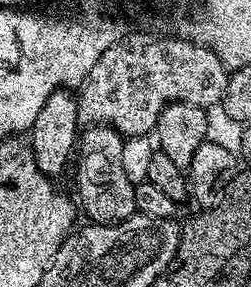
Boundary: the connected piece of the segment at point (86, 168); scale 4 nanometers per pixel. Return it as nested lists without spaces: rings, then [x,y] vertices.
[[[87,125],[86,128],[82,130],[81,140],[77,145],[77,165],[79,161],[79,171],[75,175],[76,181],[79,183],[79,201],[78,204],[81,206],[83,204],[83,209],[87,212],[86,220],[88,222],[97,224],[97,225],[116,225],[122,221],[127,221],[129,218],[135,216],[137,210],[135,207],[135,186],[133,183],[129,183],[129,178],[125,175],[125,167],[121,167],[121,151],[123,150],[124,138],[120,134],[116,133],[110,125]]]

